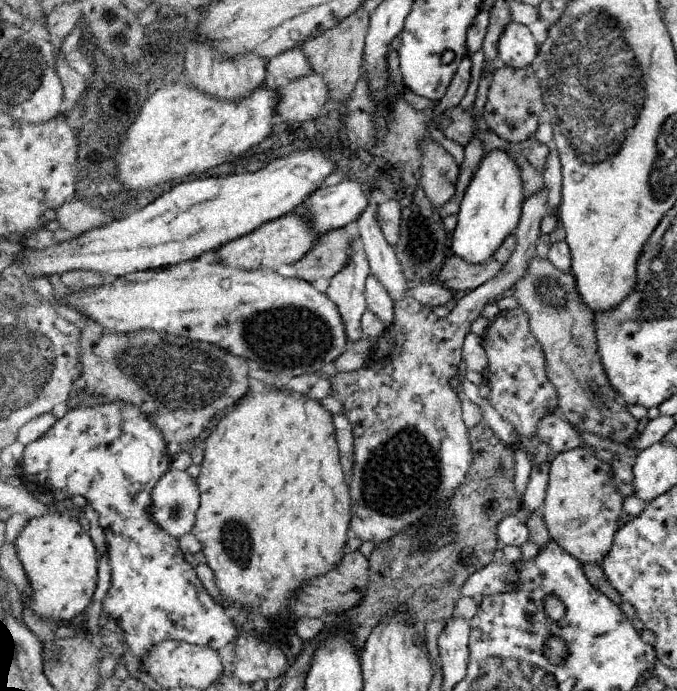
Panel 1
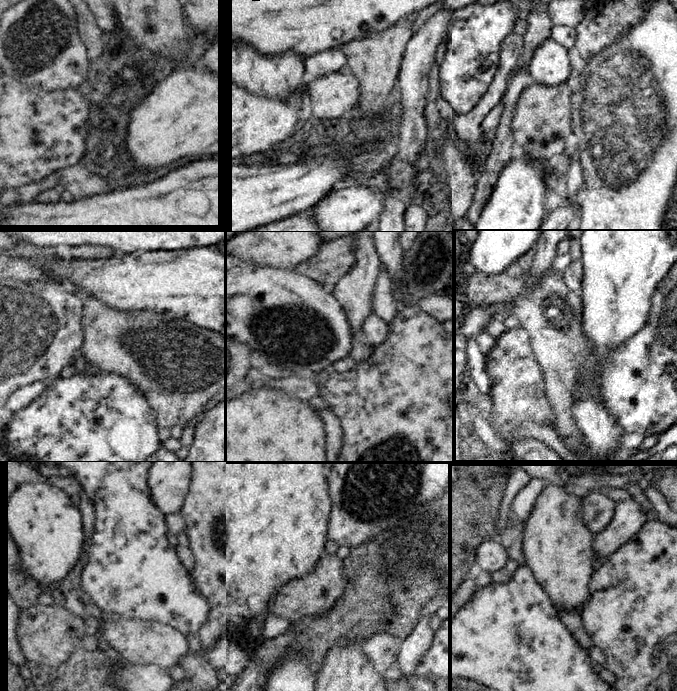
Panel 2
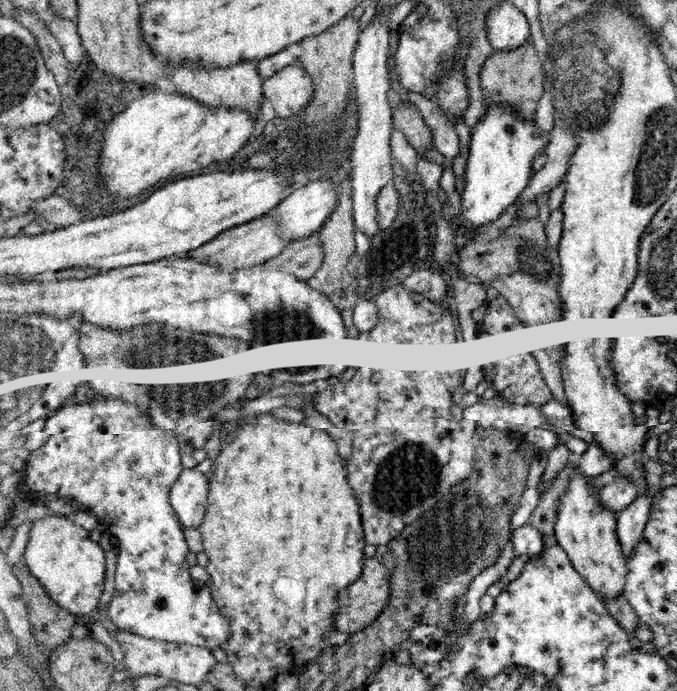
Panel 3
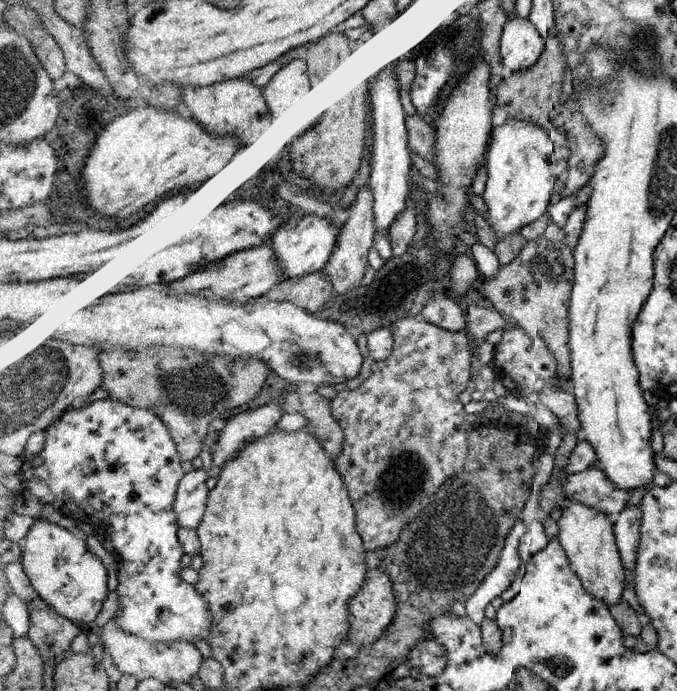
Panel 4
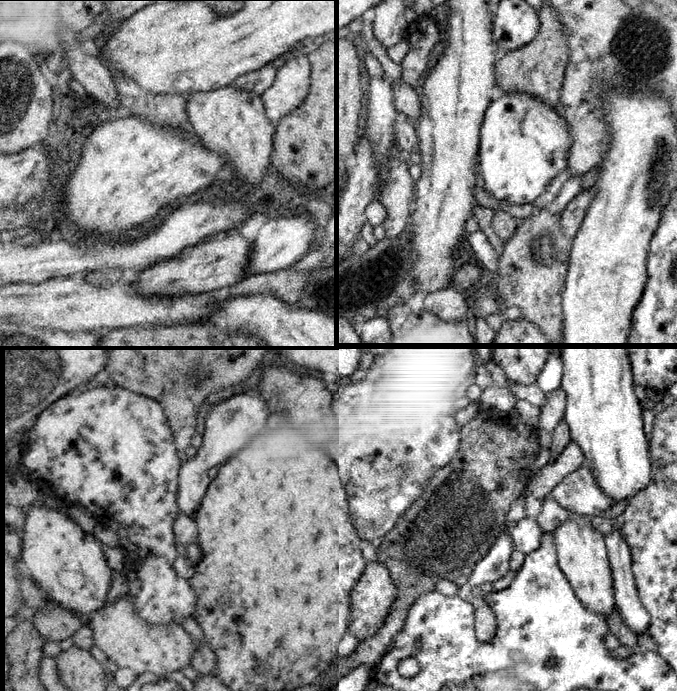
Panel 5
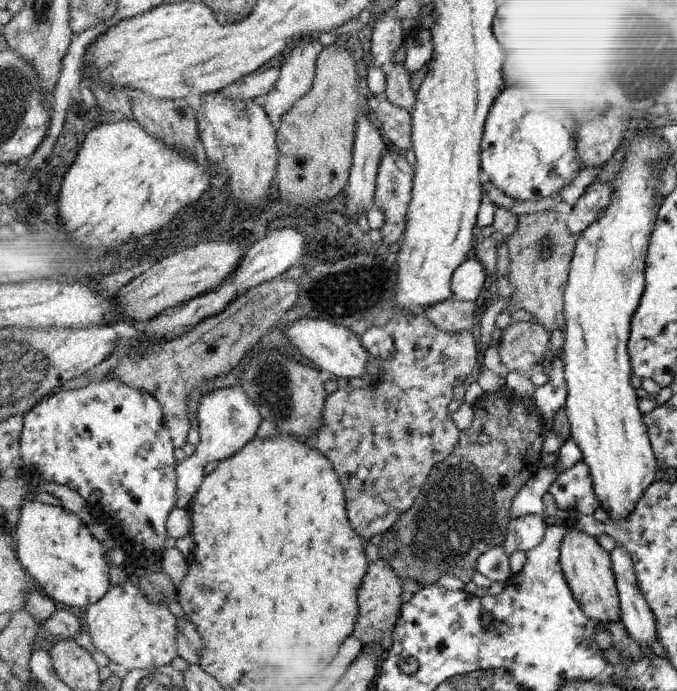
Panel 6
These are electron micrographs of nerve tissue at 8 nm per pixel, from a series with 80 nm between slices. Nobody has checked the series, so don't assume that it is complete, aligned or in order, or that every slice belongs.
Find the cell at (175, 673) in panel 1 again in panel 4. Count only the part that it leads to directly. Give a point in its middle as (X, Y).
(180, 661)

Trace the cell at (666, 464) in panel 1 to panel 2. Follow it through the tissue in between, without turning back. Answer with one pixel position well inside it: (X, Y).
(629, 519)

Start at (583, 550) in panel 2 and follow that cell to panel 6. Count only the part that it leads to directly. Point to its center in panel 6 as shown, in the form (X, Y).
(591, 572)

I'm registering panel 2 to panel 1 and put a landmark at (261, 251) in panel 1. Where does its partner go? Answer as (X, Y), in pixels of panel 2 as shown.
(273, 244)

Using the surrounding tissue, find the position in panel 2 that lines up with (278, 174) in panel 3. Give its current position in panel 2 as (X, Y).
(310, 177)

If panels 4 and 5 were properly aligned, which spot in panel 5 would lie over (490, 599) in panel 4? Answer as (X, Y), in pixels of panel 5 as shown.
(481, 584)

